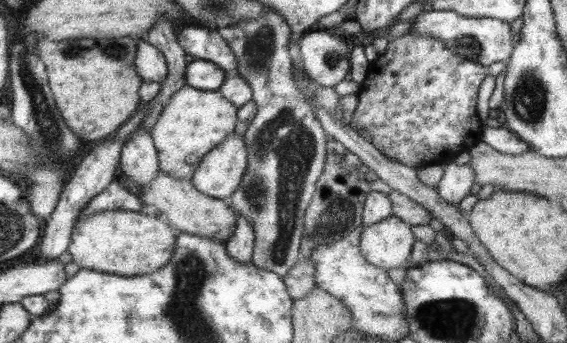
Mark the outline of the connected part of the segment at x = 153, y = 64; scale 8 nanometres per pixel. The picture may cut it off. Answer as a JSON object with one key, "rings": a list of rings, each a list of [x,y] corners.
{"rings":[[[142,38],[138,40],[136,69],[143,80],[162,83],[168,72],[165,56],[152,44]]]}

